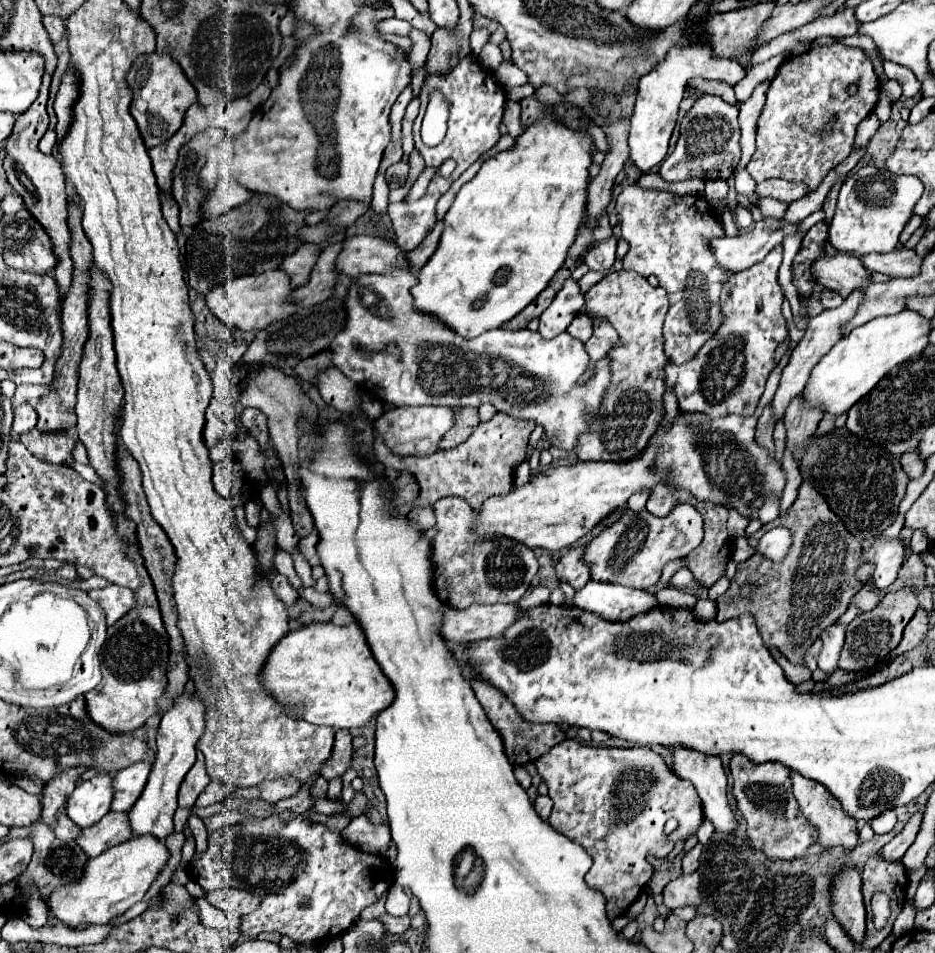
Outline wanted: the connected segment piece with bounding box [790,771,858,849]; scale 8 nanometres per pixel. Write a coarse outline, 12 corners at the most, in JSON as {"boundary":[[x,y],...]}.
{"boundary":[[790,771],[792,793],[820,845],[858,843],[858,819],[822,783]]}

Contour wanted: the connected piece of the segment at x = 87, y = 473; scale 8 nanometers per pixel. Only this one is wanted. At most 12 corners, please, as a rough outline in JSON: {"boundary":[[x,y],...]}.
{"boundary":[[74,463],[72,467],[78,473],[96,485],[104,487],[90,465]]}

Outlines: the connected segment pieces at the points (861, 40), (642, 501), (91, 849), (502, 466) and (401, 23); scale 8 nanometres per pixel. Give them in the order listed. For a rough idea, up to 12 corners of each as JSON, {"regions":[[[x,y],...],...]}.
{"regions":[[[855,34],[838,41],[863,49],[881,83],[888,81],[872,38]],[[636,493],[630,497],[628,508],[639,513],[645,508],[649,495]],[[110,811],[78,837],[88,857],[132,837],[128,813]],[[496,413],[462,445],[394,455],[374,431],[376,459],[414,473],[414,507],[448,495],[480,511],[510,493],[536,427]],[[395,17],[378,25],[382,34],[407,36],[410,23]]]}

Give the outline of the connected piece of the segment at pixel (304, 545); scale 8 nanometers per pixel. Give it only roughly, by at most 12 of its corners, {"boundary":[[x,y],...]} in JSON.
{"boundary":[[318,533],[300,539],[299,551],[312,567],[321,564],[316,552]]}

